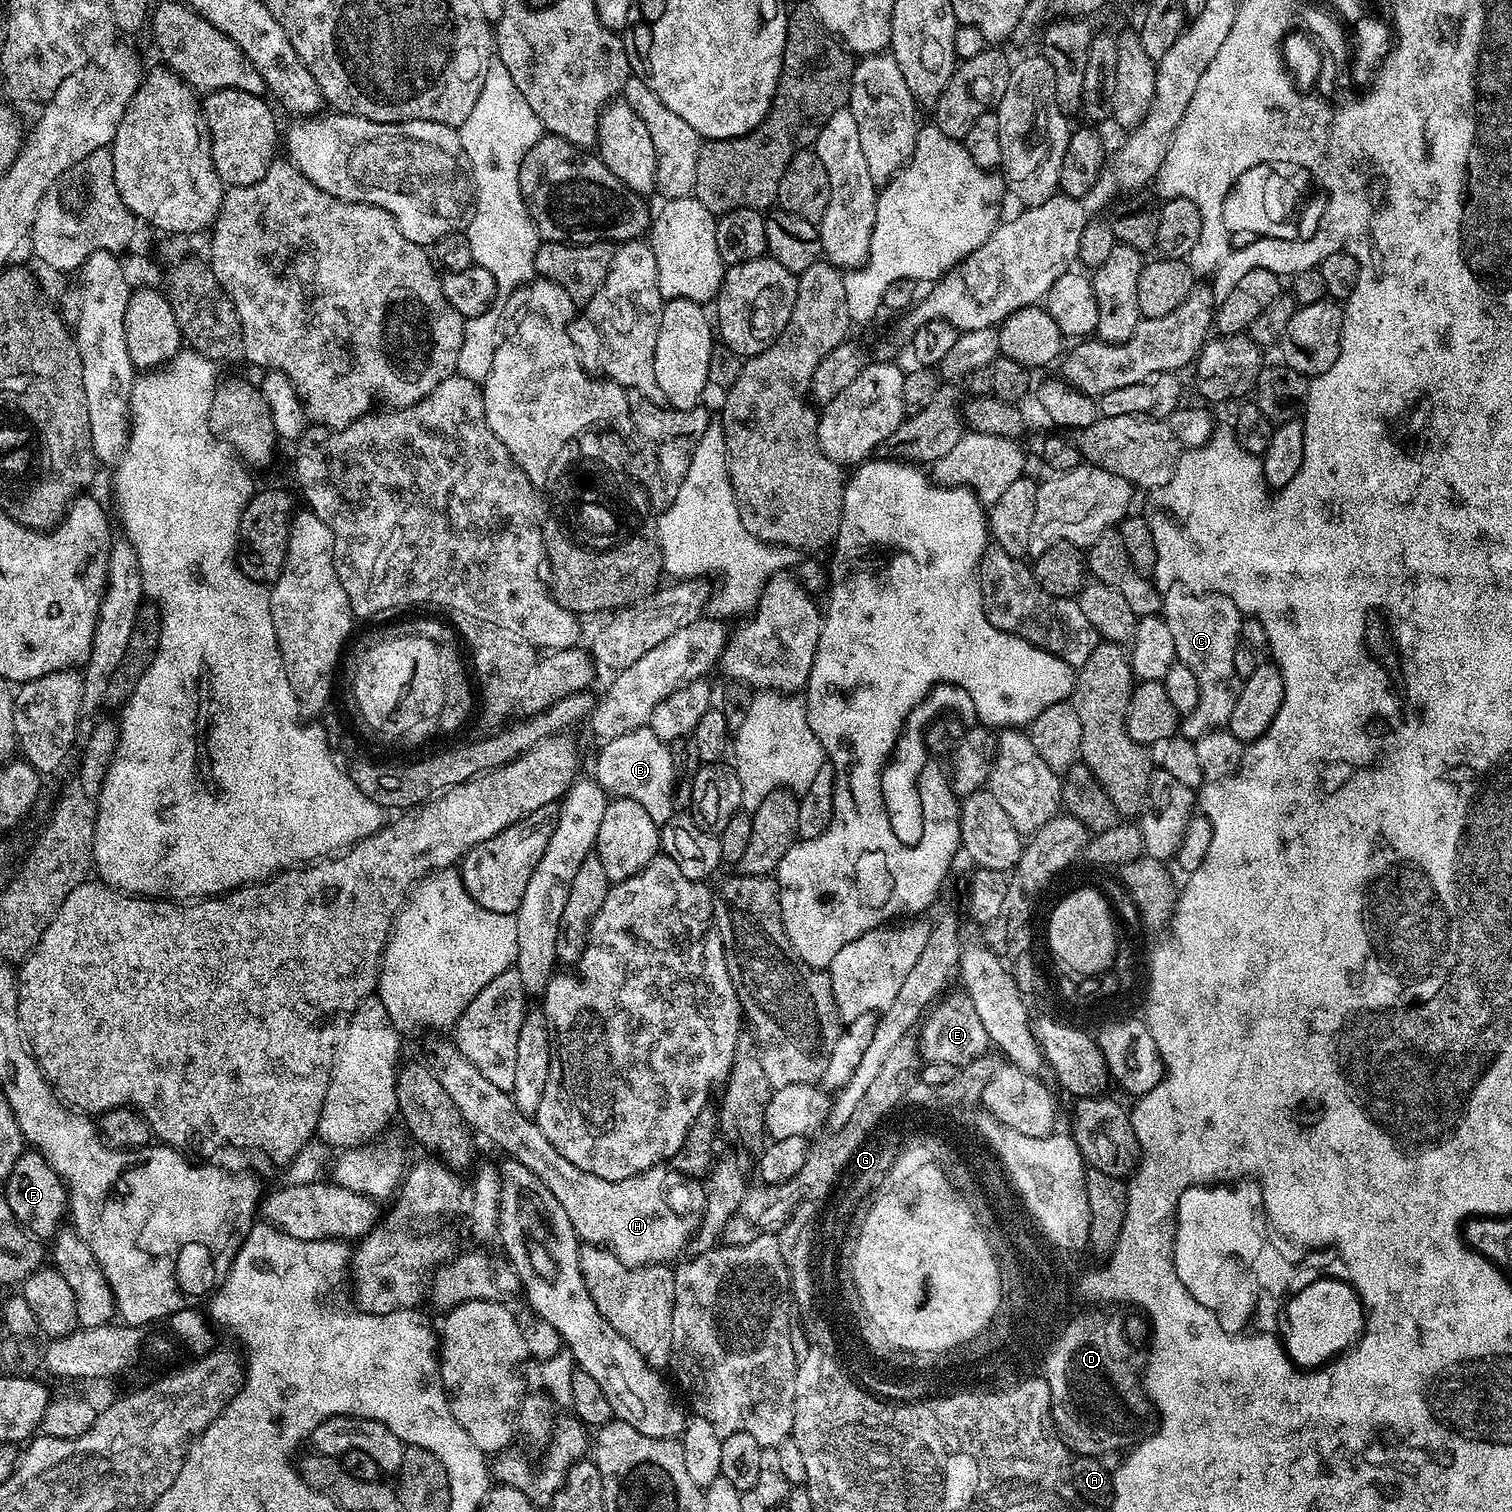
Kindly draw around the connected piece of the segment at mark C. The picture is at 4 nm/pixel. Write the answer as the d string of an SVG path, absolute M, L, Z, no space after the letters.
M1171 584L1162 592L1162 615L1166 626L1170 626L1170 634L1174 637L1174 650L1179 663L1194 674L1198 680L1198 706L1194 710L1183 713L1178 725L1179 735L1195 742L1211 732L1221 731L1230 722L1230 713L1234 710L1234 702L1238 702L1238 694L1242 683L1241 677L1234 670L1234 654L1241 647L1240 625L1242 614L1230 598L1219 596L1217 592L1191 592L1181 584Z

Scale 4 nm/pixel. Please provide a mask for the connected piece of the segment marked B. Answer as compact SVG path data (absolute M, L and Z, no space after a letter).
M655 727L630 730L630 734L622 734L622 738L614 738L603 745L604 748L596 756L596 773L594 779L603 792L609 797L630 798L630 802L638 802L654 822L663 825L674 814L673 810L673 770L672 749L669 747Z

